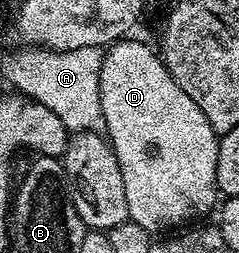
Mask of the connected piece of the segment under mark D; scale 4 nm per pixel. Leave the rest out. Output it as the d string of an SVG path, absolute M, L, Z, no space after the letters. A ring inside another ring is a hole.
M125 37L111 44L100 61L100 104L104 131L118 157L129 220L150 233L166 233L215 208L218 201L219 134L198 105L170 77L163 59L140 39Z

